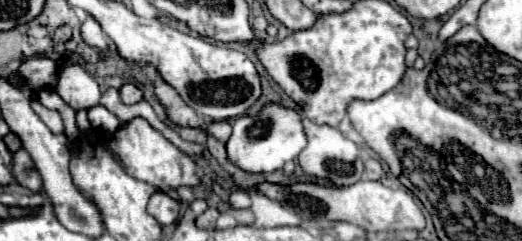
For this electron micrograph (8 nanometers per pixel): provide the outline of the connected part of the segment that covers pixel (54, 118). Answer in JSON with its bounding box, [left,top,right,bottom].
[30,99,64,134]

